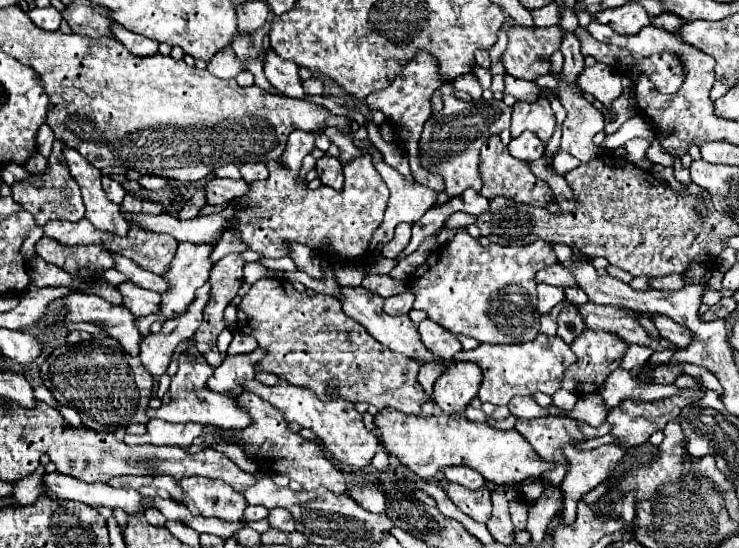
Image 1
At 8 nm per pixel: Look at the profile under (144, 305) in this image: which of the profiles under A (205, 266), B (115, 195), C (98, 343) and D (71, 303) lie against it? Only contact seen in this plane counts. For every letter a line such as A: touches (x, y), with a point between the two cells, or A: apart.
A: touches (153, 312)
B: apart
C: apart
D: touches (129, 310)

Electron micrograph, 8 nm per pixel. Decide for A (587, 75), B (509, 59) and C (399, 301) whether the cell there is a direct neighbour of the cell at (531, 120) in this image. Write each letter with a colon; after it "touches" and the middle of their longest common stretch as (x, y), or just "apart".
A: apart
B: apart
C: apart

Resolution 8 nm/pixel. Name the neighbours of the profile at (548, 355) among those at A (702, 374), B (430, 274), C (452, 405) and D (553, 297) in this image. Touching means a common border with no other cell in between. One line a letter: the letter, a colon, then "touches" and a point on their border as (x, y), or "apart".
A: apart
B: touches (510, 343)
C: touches (477, 365)
D: apart

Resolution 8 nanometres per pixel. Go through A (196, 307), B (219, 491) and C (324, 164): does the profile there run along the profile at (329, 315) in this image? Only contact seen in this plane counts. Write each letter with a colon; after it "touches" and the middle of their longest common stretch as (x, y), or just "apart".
A: apart
B: apart
C: apart

